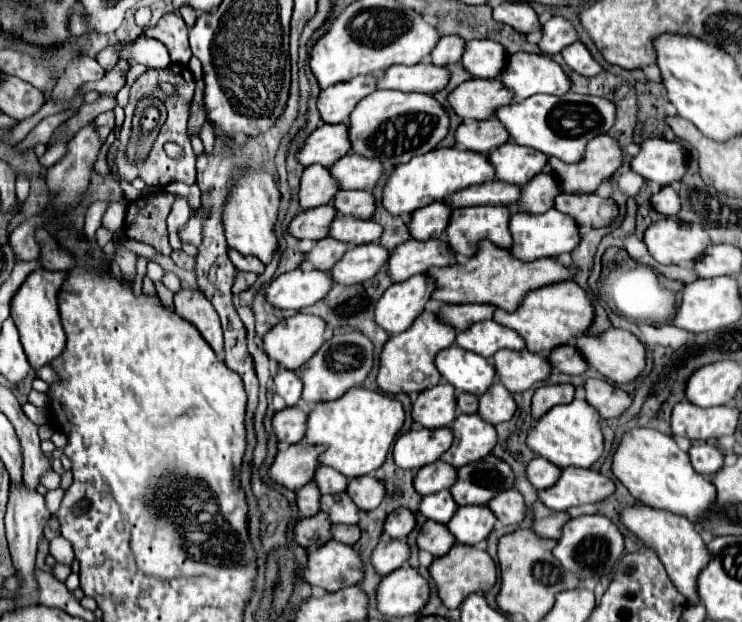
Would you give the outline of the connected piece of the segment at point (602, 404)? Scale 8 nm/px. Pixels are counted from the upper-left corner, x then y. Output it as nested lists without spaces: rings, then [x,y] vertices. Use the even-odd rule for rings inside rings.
[[[589,379],[585,383],[585,399],[599,411],[603,419],[619,417],[631,407],[629,393],[601,379]]]

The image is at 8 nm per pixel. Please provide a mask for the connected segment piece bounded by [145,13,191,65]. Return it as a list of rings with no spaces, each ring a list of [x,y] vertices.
[[[165,13],[155,27],[145,29],[145,36],[161,41],[167,47],[173,63],[189,63],[191,49],[187,43],[187,25],[177,13]]]

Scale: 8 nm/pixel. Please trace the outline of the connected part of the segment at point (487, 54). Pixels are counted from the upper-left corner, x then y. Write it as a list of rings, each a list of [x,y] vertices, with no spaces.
[[[467,41],[465,55],[461,59],[463,67],[473,77],[493,79],[499,77],[507,63],[507,49],[497,41]]]

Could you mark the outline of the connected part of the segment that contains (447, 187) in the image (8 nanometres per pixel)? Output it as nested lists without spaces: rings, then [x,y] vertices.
[[[457,147],[451,149],[433,149],[421,157],[411,159],[409,163],[397,165],[391,173],[385,189],[383,189],[383,205],[391,215],[413,213],[433,201],[445,201],[455,191],[461,191],[469,185],[485,183],[495,179],[493,165],[489,165],[489,157],[475,151],[461,151]]]

